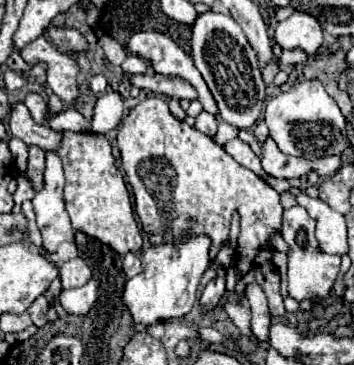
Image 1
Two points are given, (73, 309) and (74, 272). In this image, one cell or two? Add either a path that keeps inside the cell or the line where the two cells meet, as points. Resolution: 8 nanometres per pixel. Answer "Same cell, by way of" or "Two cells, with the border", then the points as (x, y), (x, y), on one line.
Two cells, with the border (63, 288), (73, 289), (83, 287), (92, 278)

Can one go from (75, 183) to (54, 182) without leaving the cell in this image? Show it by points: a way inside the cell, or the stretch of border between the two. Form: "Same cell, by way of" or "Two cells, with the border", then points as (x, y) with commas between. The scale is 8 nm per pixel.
Two cells, with the border (56, 152), (63, 163), (65, 175), (63, 198), (75, 232)

